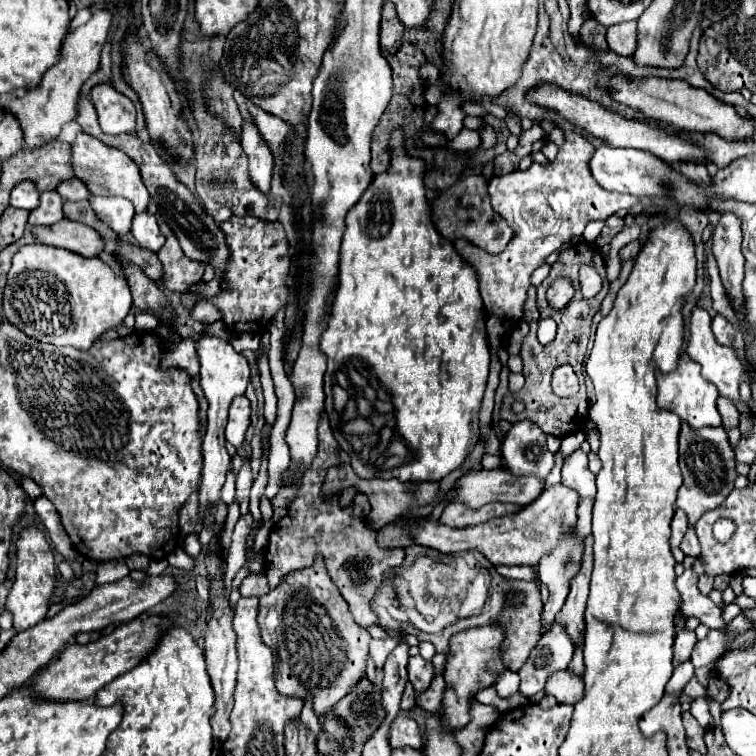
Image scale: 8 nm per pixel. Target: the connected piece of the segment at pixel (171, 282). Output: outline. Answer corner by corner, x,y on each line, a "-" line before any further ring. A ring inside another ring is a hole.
163,229
165,245
159,249
159,259
163,263
163,277
161,283
171,291
187,291
191,285
203,279
205,265
203,261
189,259
177,241
177,235
171,229

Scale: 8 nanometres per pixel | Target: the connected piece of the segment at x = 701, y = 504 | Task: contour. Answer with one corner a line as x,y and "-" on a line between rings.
683,423
681,433
679,433
679,467
683,475
683,485
679,487
679,497
677,497
677,507
685,511
689,519
689,529
681,541
681,551
685,555
697,557
699,555
699,541
693,525
697,519
711,511
717,509
727,493
731,493
733,483
737,479
737,469
735,469
735,453
729,445
727,431
723,427
703,427
703,429
691,429
687,423

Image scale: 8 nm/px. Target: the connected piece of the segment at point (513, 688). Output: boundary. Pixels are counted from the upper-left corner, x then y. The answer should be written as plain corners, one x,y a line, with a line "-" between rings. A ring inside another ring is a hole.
503,671
503,673
497,673
497,679
495,679
495,689
499,693
499,697
503,699
509,699
511,695
515,695
519,691
519,675
513,673
513,671

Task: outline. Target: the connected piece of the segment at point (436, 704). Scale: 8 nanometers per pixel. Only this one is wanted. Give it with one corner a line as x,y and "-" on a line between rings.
437,673
431,687
427,689
427,693
421,695
419,699
419,705
429,711
431,715
440,715
443,713
443,693
445,693
447,685
445,685
445,679
443,679
443,673

